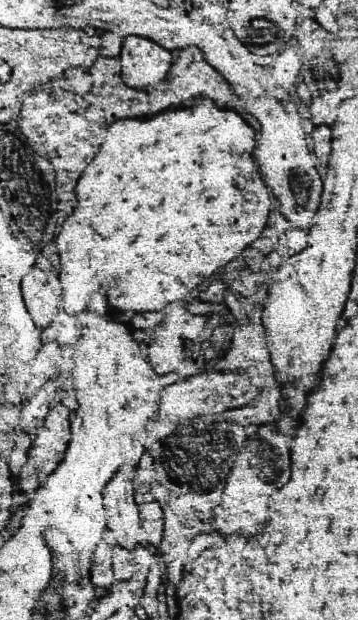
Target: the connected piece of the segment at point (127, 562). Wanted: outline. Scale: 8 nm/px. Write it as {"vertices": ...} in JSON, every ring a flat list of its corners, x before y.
{"vertices":[[114,546,112,548,112,564,114,564,114,580,116,582,126,582,134,576,134,556,132,552]]}

